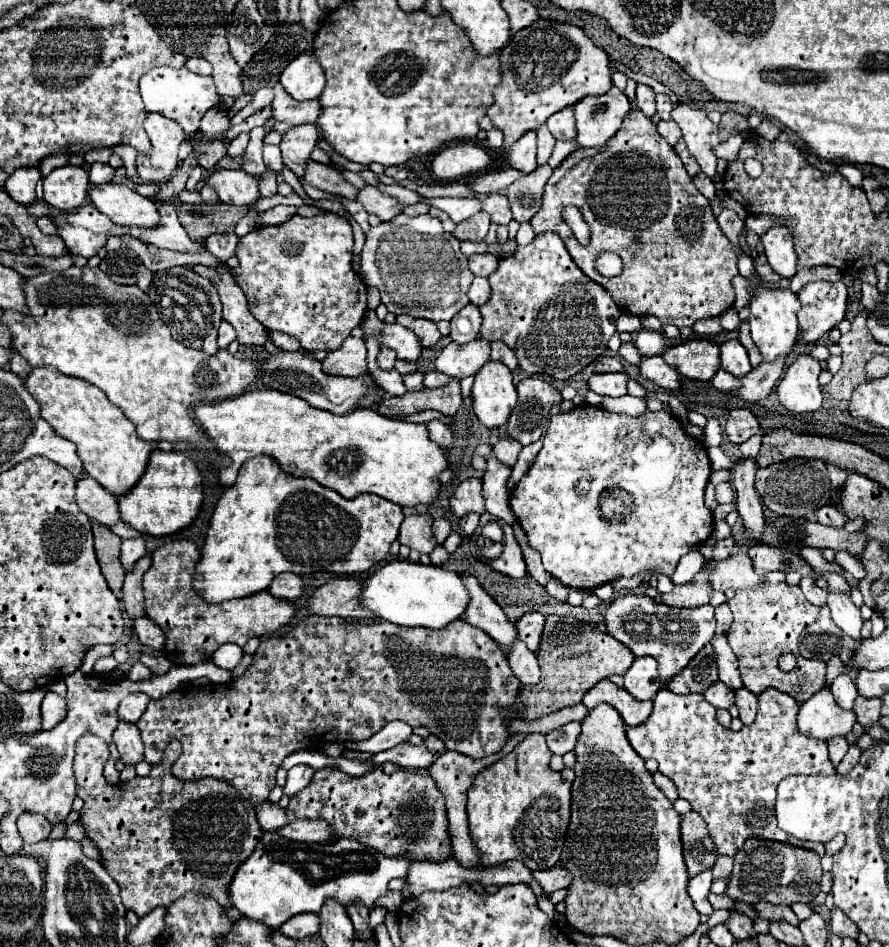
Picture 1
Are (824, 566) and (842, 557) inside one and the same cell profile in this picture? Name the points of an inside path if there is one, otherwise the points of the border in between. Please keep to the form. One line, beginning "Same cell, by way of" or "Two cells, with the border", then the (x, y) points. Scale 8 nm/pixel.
Two cells, with the border (835, 560), (839, 566), (842, 566), (851, 576), (860, 581)

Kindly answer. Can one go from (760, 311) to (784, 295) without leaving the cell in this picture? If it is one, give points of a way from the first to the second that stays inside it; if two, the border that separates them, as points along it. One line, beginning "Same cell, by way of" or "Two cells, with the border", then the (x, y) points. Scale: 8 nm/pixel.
Same cell, by way of (760, 303), (773, 306)

